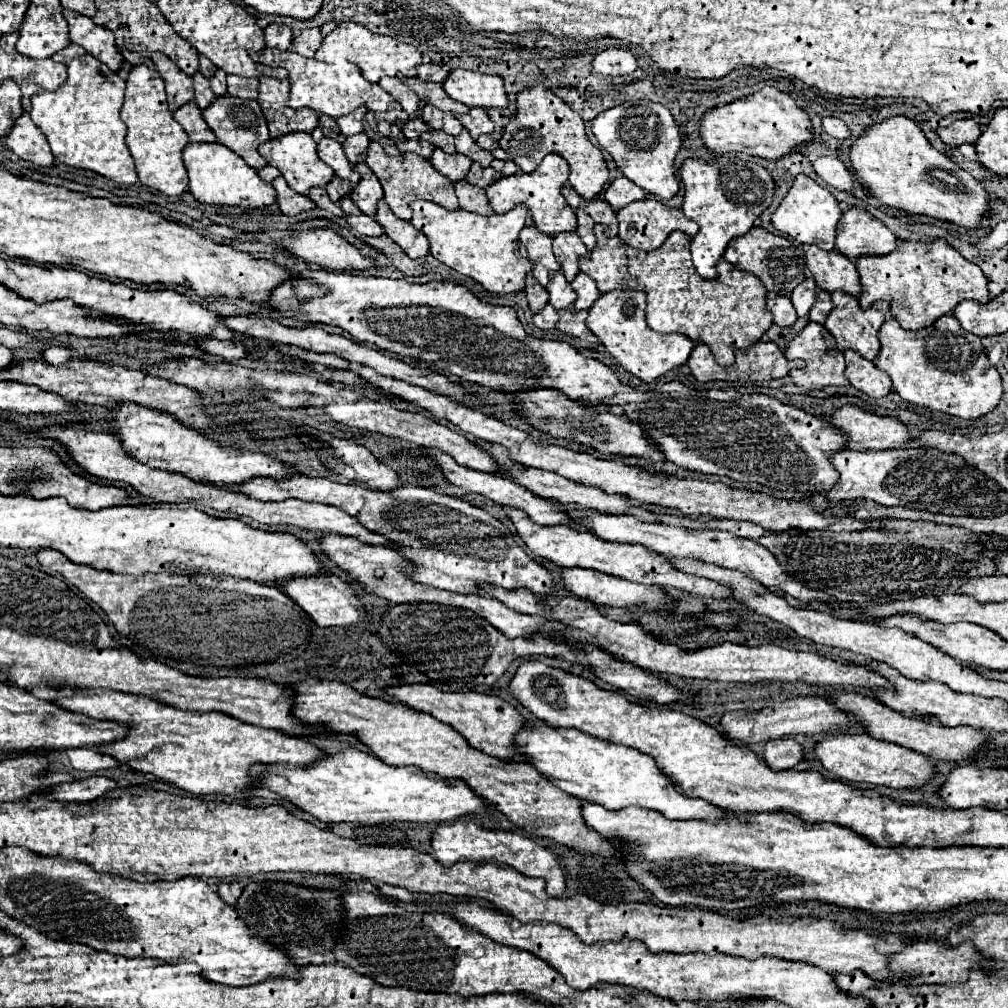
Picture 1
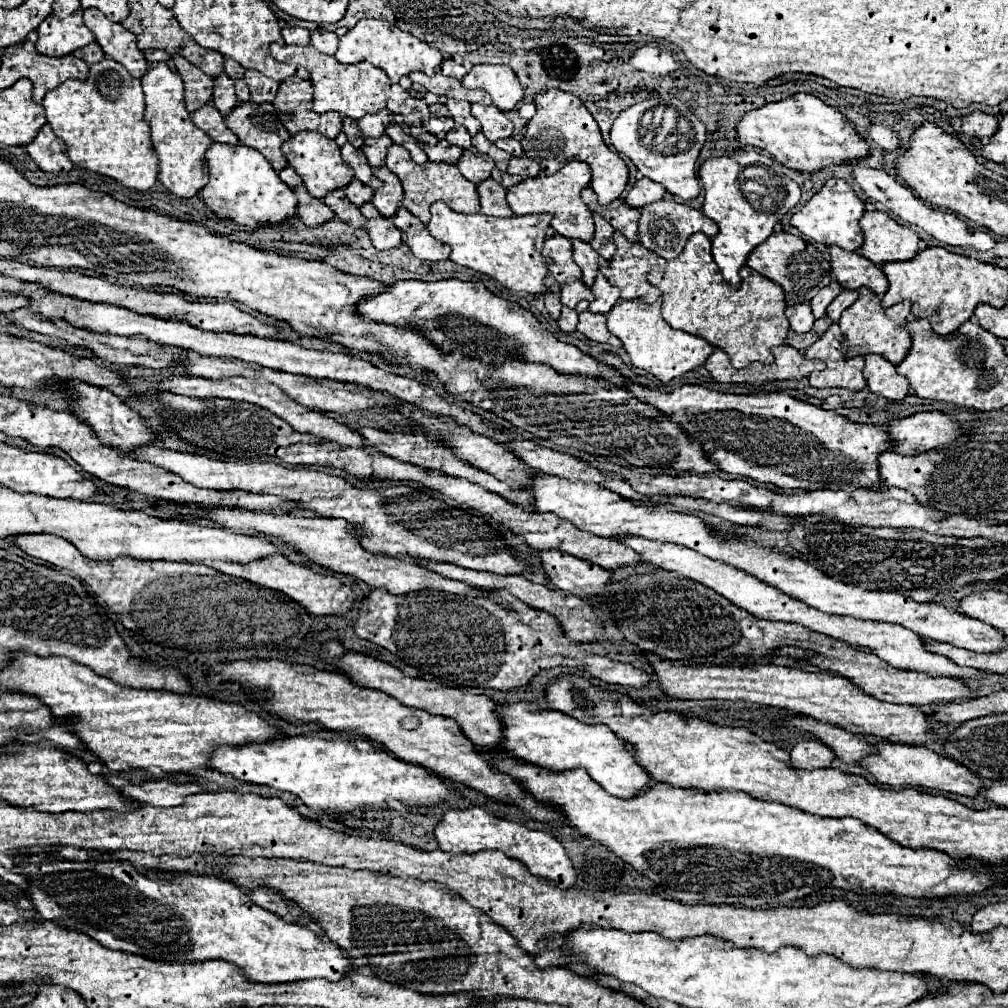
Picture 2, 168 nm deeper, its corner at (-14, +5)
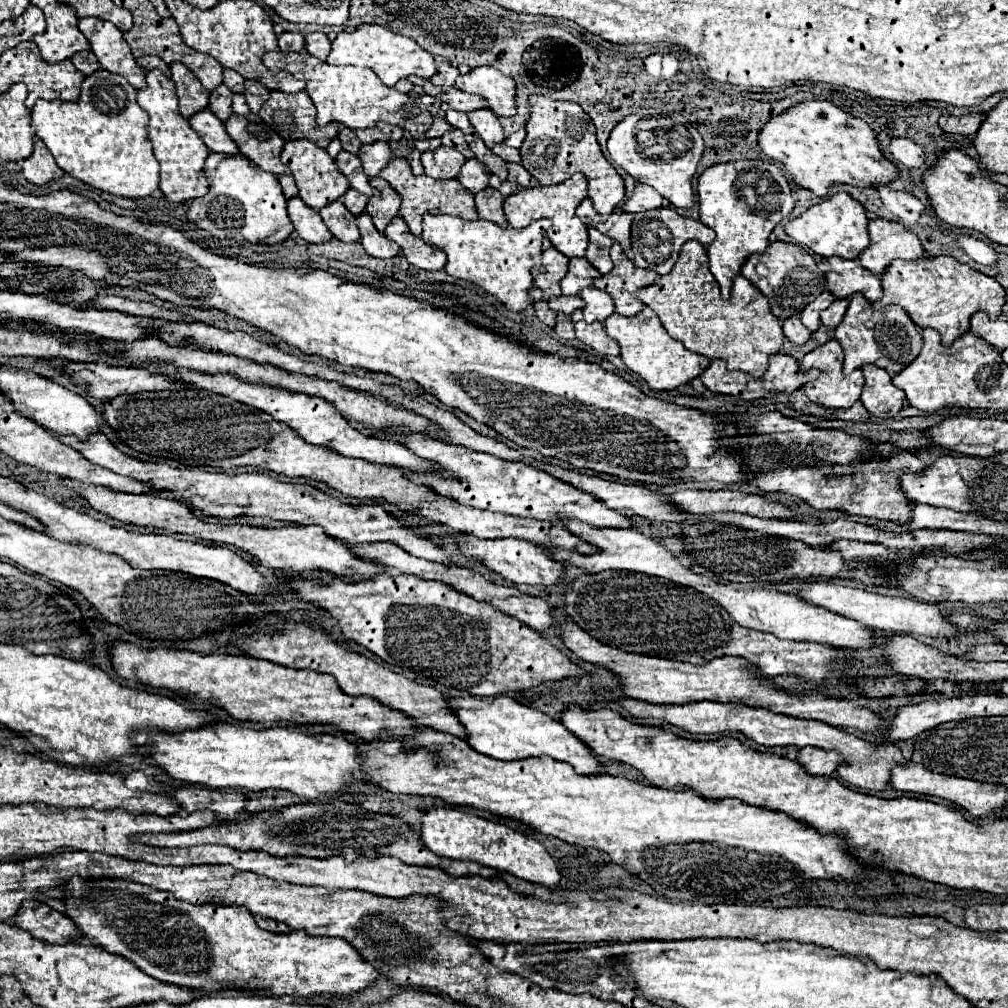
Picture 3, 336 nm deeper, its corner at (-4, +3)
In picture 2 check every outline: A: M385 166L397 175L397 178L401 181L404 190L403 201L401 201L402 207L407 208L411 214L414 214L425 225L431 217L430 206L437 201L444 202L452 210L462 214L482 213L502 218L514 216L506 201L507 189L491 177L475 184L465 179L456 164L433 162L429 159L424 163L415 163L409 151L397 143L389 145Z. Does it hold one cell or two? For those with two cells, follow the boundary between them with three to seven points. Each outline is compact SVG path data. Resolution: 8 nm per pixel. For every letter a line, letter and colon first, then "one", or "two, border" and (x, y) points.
A: two, border (476, 184), (478, 198), (480, 212)

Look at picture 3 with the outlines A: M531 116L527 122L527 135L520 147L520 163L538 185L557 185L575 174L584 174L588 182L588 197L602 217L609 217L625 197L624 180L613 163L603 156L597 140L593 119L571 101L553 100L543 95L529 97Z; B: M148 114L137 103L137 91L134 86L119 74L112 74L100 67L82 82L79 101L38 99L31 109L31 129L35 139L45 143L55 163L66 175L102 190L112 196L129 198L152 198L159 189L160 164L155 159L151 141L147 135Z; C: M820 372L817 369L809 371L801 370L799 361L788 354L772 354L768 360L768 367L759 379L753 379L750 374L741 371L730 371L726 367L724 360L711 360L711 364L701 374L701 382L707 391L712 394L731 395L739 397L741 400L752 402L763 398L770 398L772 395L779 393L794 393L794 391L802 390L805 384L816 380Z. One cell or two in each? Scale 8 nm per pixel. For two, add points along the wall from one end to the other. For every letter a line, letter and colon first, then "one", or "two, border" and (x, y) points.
A: one
B: one
C: one

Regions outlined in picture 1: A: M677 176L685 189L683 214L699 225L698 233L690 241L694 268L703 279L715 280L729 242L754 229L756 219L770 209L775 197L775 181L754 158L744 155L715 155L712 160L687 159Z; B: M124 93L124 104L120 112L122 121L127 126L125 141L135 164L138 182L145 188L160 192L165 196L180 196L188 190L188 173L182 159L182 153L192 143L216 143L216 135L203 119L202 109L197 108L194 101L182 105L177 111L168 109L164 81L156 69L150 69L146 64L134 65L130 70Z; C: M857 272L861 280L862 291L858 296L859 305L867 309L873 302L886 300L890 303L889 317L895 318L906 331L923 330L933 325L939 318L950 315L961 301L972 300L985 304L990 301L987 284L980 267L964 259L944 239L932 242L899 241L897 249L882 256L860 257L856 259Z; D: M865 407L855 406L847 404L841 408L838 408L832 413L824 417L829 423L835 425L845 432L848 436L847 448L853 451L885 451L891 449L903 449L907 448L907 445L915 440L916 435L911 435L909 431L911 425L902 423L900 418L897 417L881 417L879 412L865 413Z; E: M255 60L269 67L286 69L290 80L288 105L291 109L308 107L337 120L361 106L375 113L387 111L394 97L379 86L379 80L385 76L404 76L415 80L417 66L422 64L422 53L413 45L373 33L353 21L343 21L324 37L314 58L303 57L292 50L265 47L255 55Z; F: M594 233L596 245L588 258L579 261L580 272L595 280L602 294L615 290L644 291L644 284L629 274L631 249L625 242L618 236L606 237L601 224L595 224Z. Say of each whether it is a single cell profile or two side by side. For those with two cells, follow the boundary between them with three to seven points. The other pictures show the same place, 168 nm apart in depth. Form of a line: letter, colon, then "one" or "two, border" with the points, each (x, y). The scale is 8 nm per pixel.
A: one
B: two, border (172, 112), (172, 118), (184, 130), (190, 141)
C: one
D: one
E: two, border (313, 58), (328, 63), (351, 62), (370, 82), (377, 84)
F: one

